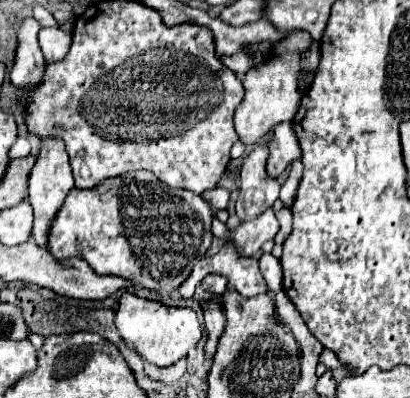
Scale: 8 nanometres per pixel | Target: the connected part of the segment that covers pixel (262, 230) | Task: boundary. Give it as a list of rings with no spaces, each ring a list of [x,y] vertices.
[[[268,209],[264,211],[262,215],[258,215],[258,219],[252,219],[252,221],[246,221],[242,223],[236,231],[228,231],[226,225],[214,217],[212,219],[212,233],[224,241],[232,241],[238,249],[240,255],[254,255],[260,251],[260,247],[268,241],[268,239],[274,239],[276,233],[278,233],[278,219],[274,217],[274,211]]]

